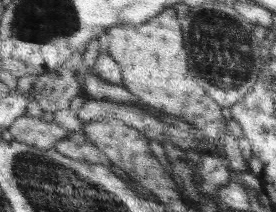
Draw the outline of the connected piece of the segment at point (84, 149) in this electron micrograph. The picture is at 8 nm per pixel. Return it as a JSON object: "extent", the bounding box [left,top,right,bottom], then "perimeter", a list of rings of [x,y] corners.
{"extent":[55,132,112,168],"perimeter":[[[72,132],[64,139],[59,140],[55,146],[56,152],[88,164],[102,164],[106,168],[112,168],[112,163],[105,153],[100,151],[82,132]]]}

